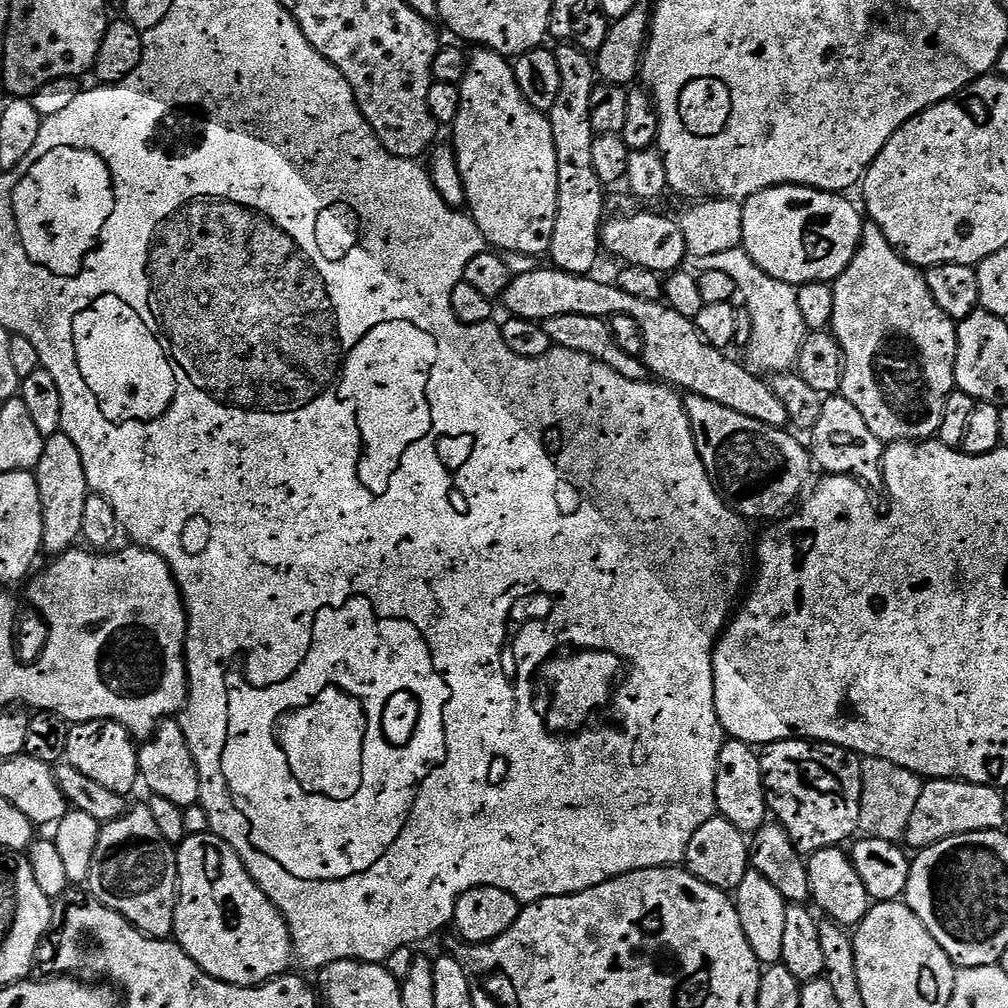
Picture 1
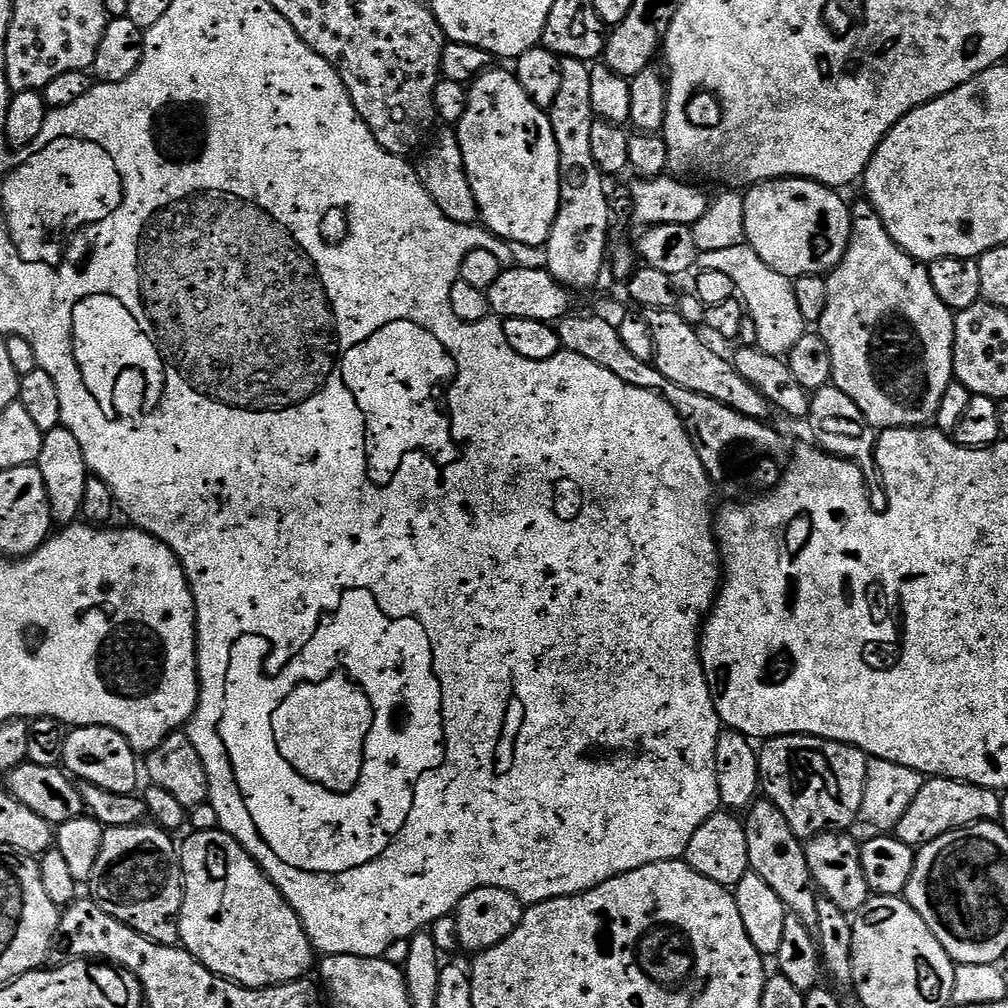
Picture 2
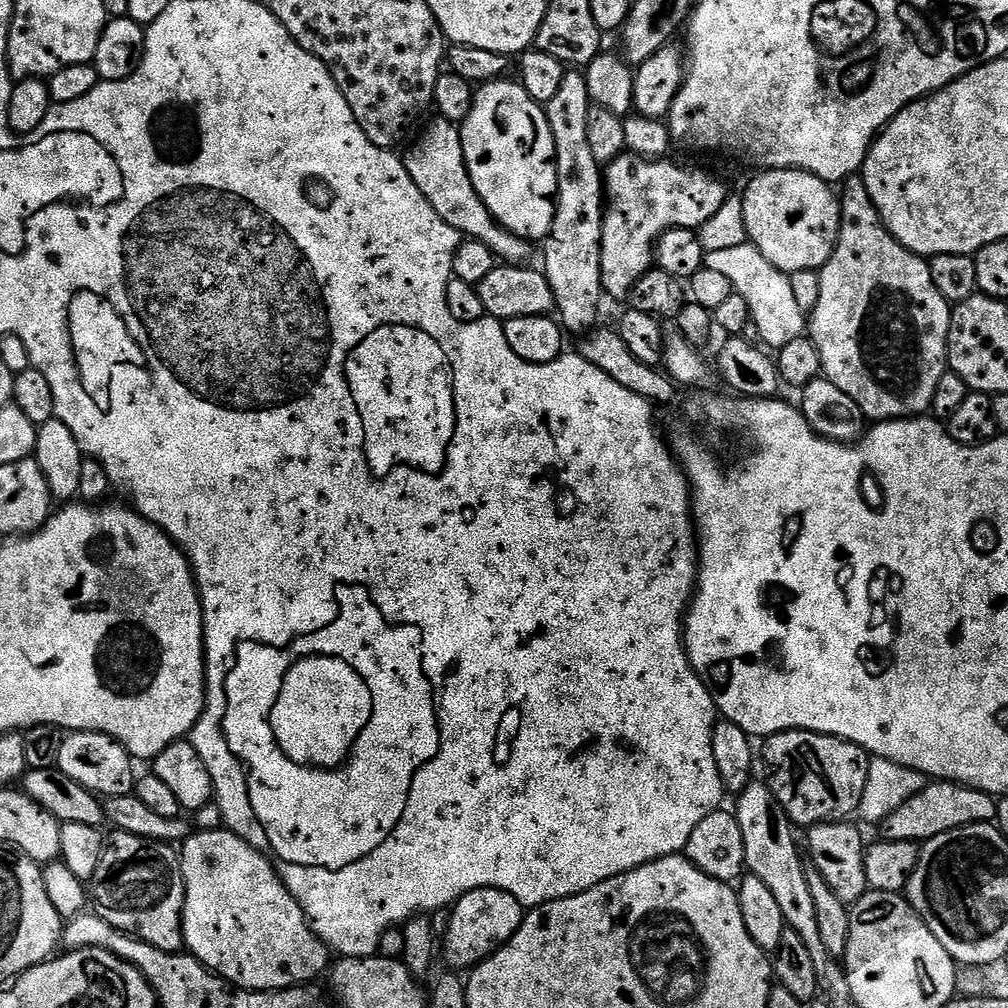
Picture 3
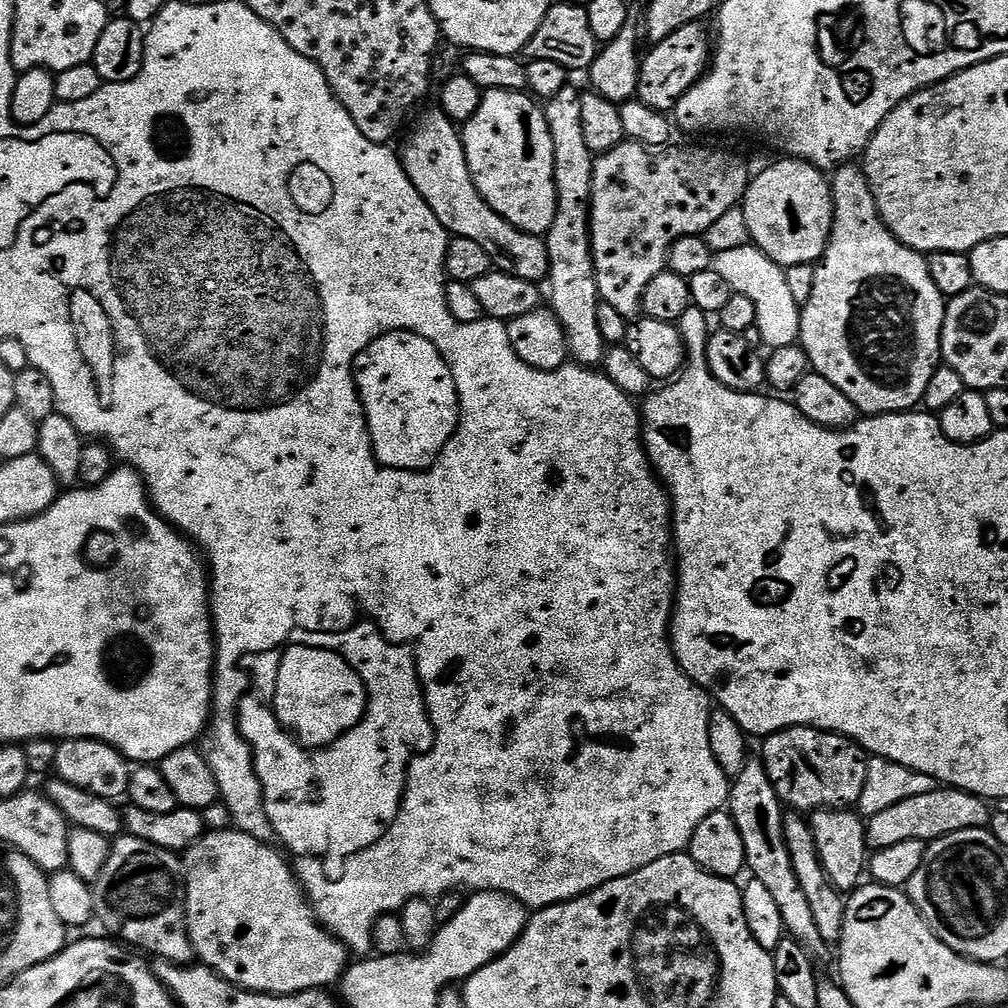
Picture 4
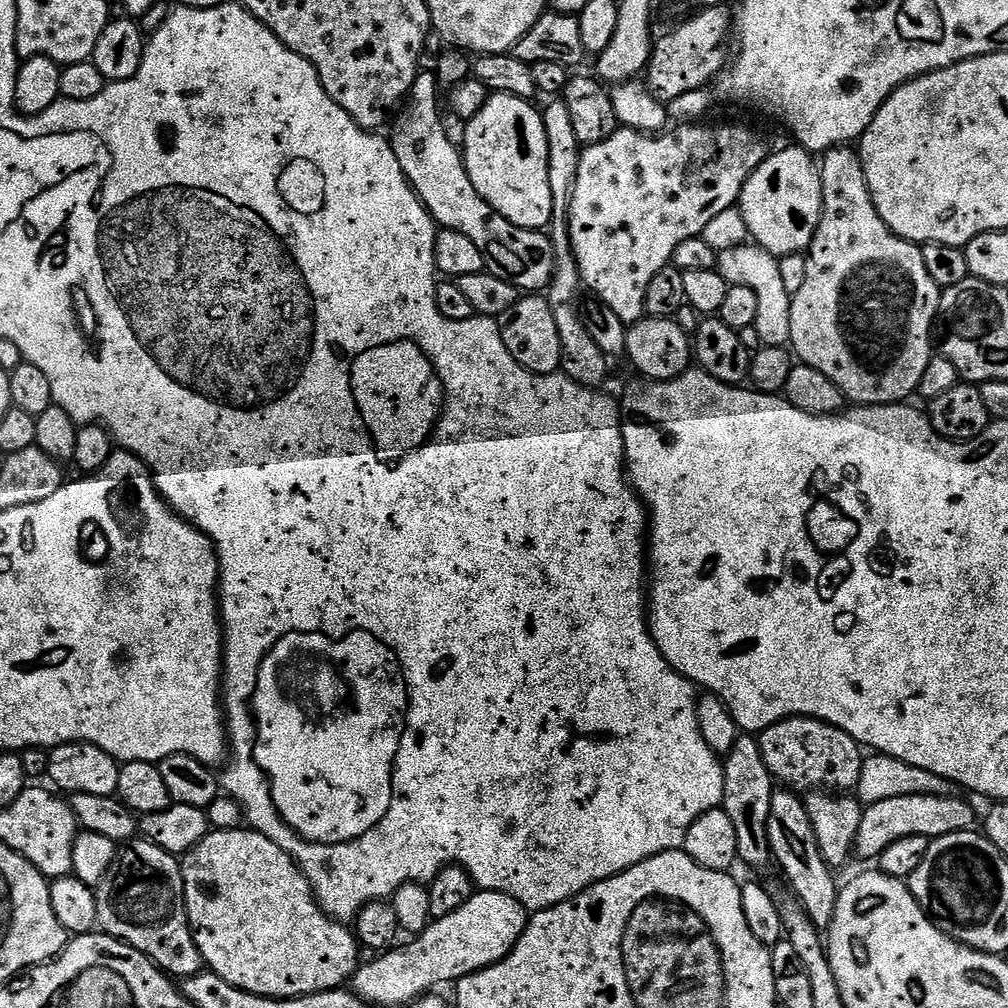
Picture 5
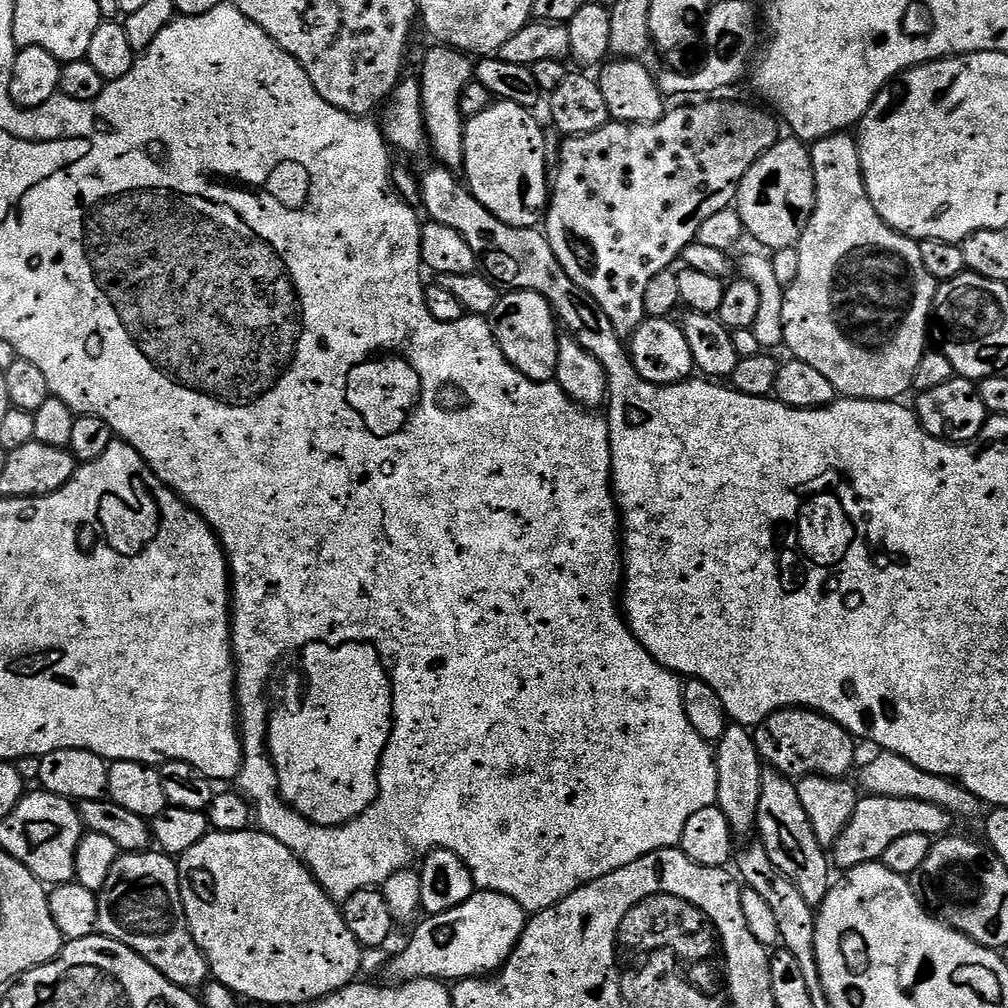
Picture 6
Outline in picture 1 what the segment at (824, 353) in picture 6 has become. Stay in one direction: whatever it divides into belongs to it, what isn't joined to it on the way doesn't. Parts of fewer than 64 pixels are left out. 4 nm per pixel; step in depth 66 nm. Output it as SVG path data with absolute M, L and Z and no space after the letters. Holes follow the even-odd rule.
M868 222L864 225L860 245L850 262L850 266L846 266L843 274L832 284L832 293L834 294L834 318L830 331L840 344L840 349L844 355L844 377L842 378L839 395L845 396L854 406L854 410L858 410L858 414L862 414L866 426L870 426L870 434L874 434L874 438L878 438L885 445L896 444L900 440L919 442L933 439L942 426L942 413L946 411L946 398L950 398L950 394L956 388L957 321L951 320L934 302L934 298L930 294L927 275L890 246L886 234L882 234L879 226Z

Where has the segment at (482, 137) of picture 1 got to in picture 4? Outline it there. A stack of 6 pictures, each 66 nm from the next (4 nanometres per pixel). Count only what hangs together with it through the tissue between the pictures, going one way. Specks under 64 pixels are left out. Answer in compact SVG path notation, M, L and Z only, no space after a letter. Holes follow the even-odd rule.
M490 90L484 92L478 106L478 114L463 125L462 139L466 150L466 162L470 166L472 182L482 198L506 222L523 232L543 237L550 230L556 213L556 183L554 182L554 142L550 138L550 126L544 117L543 107L527 91Z

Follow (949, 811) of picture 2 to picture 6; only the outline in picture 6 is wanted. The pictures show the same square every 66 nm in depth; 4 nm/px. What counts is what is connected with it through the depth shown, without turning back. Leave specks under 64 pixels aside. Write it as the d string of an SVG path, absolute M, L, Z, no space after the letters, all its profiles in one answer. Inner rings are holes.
M861 795L856 802L856 809L846 830L838 838L836 847L830 856L841 870L857 868L863 864L875 864L883 861L886 849L897 838L905 834L926 834L933 838L943 838L953 831L954 817L942 806L934 806L921 800L890 798L889 796Z

